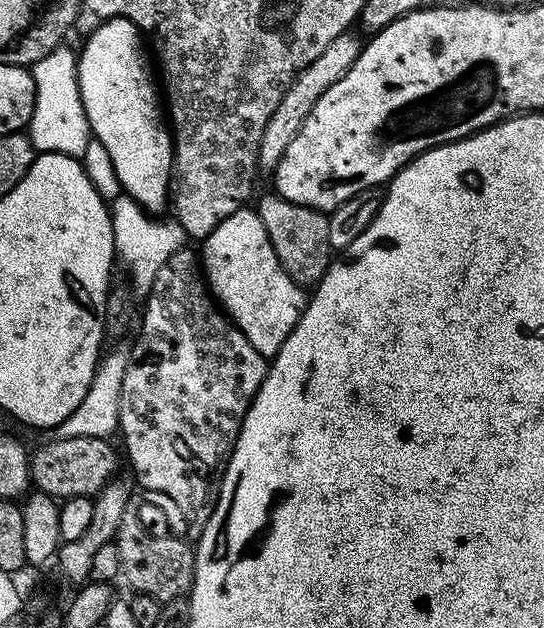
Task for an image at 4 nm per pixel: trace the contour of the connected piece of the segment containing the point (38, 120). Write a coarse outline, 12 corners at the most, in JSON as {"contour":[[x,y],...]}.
{"contour":[[69,45],[32,65],[35,152],[80,157],[90,122]]}

